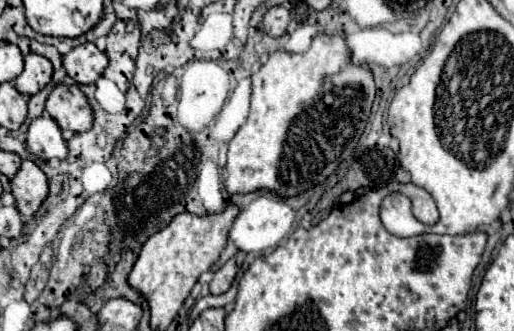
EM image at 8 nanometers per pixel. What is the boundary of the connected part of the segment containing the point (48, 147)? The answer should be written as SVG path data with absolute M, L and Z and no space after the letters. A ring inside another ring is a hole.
M43 113L35 121L31 121L27 131L27 149L39 159L65 159L67 145L61 135L61 129L49 113Z

